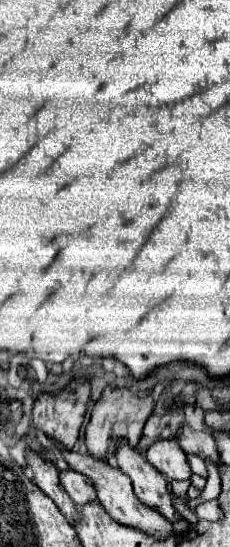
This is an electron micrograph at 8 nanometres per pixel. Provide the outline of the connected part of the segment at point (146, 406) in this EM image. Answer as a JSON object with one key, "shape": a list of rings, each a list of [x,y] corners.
{"shape":[[[105,386],[101,398],[93,406],[91,420],[89,420],[87,430],[85,430],[85,442],[87,442],[87,448],[89,448],[91,456],[107,460],[107,456],[111,452],[115,452],[117,442],[121,438],[127,440],[129,446],[137,446],[137,442],[141,438],[141,432],[143,432],[143,426],[145,426],[145,422],[147,422],[147,418],[149,418],[151,412],[153,412],[153,390],[147,390],[145,396],[143,396],[143,400],[141,400],[129,388]]]}

